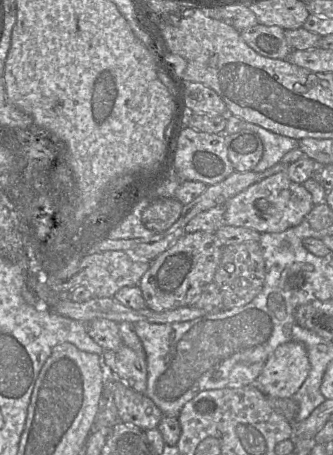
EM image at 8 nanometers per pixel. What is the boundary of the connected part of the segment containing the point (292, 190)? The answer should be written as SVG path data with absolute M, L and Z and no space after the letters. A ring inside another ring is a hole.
M286 171L273 174L236 194L225 203L226 225L245 227L259 233L280 233L299 225L315 204L311 194L293 182Z

